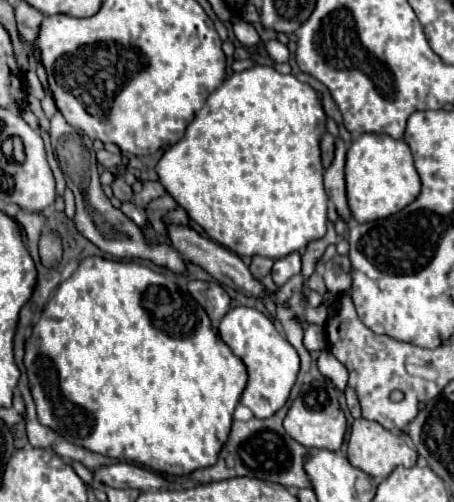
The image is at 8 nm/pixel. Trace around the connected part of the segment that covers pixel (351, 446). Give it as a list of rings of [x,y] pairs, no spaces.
[[[360,417],[352,423],[352,435],[348,441],[348,461],[354,467],[362,469],[364,473],[368,473],[372,477],[388,477],[398,465],[414,467],[416,457],[418,455],[416,455],[414,447],[408,443],[408,439],[404,435],[392,433],[392,431],[384,429],[380,423],[368,421],[364,417]]]

